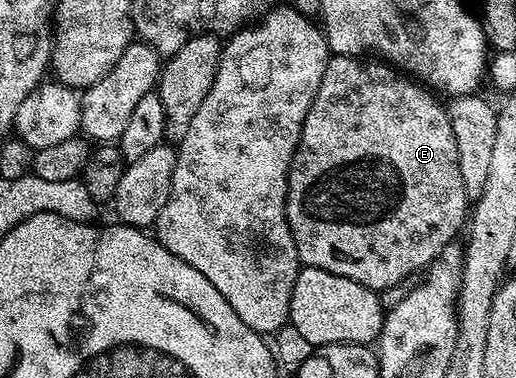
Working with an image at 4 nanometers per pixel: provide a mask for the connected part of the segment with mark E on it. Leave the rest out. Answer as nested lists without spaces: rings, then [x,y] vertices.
[[[332,55],[327,61],[325,78],[321,78],[321,86],[317,90],[317,98],[313,98],[313,106],[309,106],[309,114],[305,114],[299,145],[287,175],[287,221],[293,234],[293,246],[297,246],[300,265],[329,270],[341,278],[353,278],[353,282],[361,282],[361,286],[366,288],[382,290],[414,277],[414,272],[422,273],[435,261],[437,254],[445,250],[445,246],[456,243],[455,235],[464,231],[469,220],[469,201],[465,182],[461,182],[461,166],[457,162],[457,138],[453,138],[453,126],[446,107],[442,103],[439,105],[440,97],[410,75],[386,63],[366,64],[365,61],[358,56],[337,55]]]

